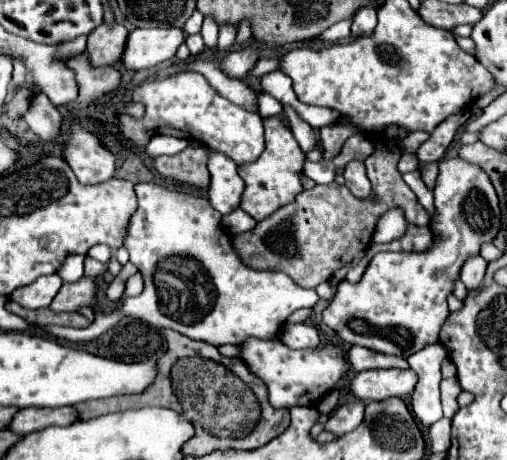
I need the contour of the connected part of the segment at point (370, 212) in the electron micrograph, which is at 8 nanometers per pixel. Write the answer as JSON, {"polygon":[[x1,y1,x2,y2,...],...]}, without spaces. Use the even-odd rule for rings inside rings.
{"polygon":[[395,125,389,126,386,130,386,136,389,137,387,147,373,151,373,155,365,159,373,199,359,199,345,185,337,183,305,189,299,193,299,197,295,197,293,203,259,221,253,231,233,237,233,245,239,251,243,263,257,271,283,271,299,287,311,289,325,283,337,269,349,265,369,247,379,217,389,209,399,207,407,223,419,227,429,225,429,213,419,205,417,197,411,193,397,171,401,151,397,149,396,143,404,134,405,137,409,134,407,130,404,133,404,130]]}

